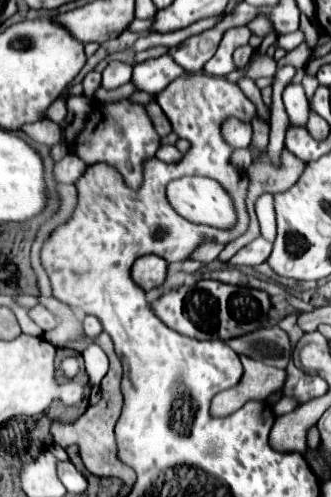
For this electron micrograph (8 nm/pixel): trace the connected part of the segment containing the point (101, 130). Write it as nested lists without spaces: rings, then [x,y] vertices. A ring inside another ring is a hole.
[[[120,99],[114,103],[96,103],[90,111],[90,119],[86,117],[86,129],[82,129],[68,145],[70,153],[78,155],[86,165],[106,163],[114,167],[124,177],[124,183],[134,191],[142,185],[144,163],[156,155],[158,147],[160,135],[156,133],[144,105],[136,105],[130,99]]]

